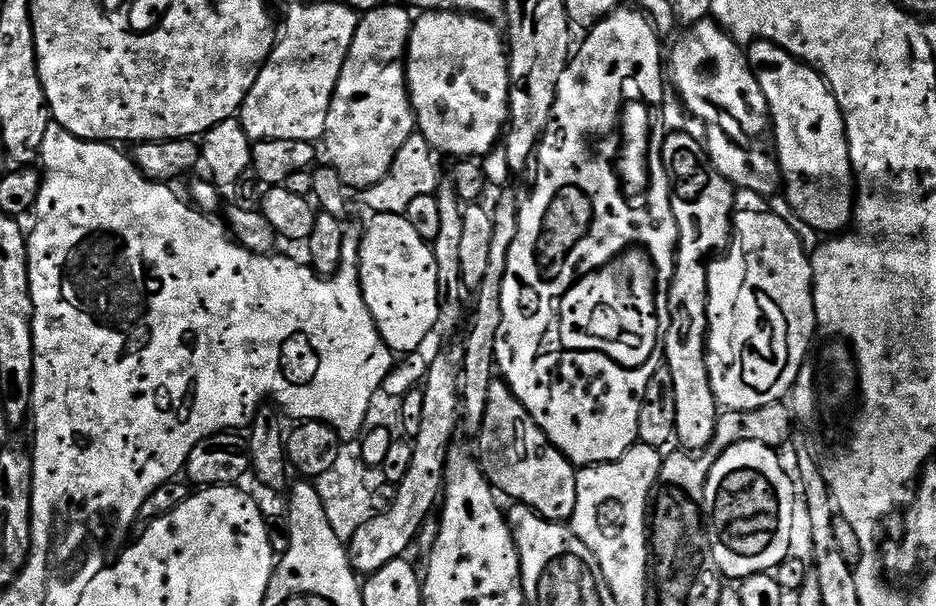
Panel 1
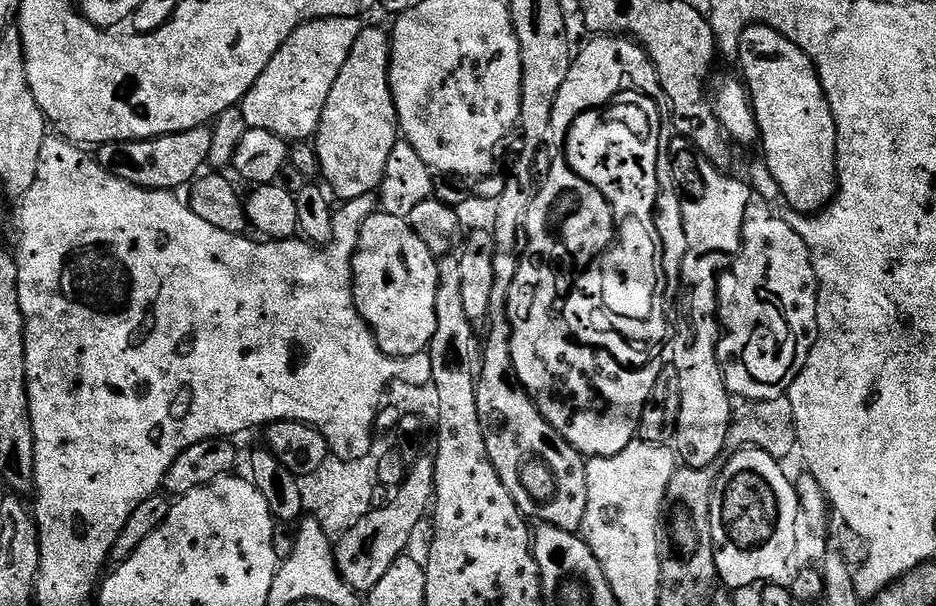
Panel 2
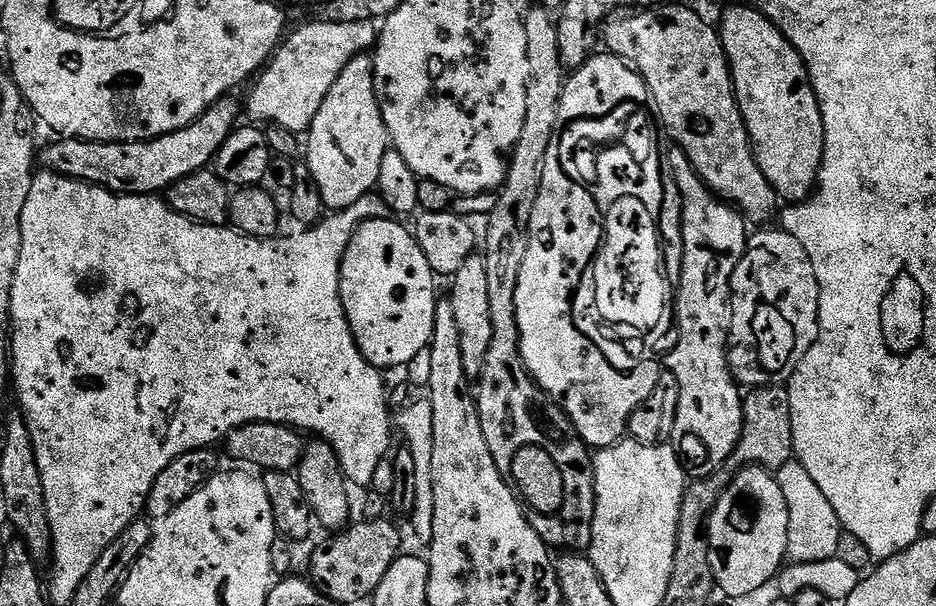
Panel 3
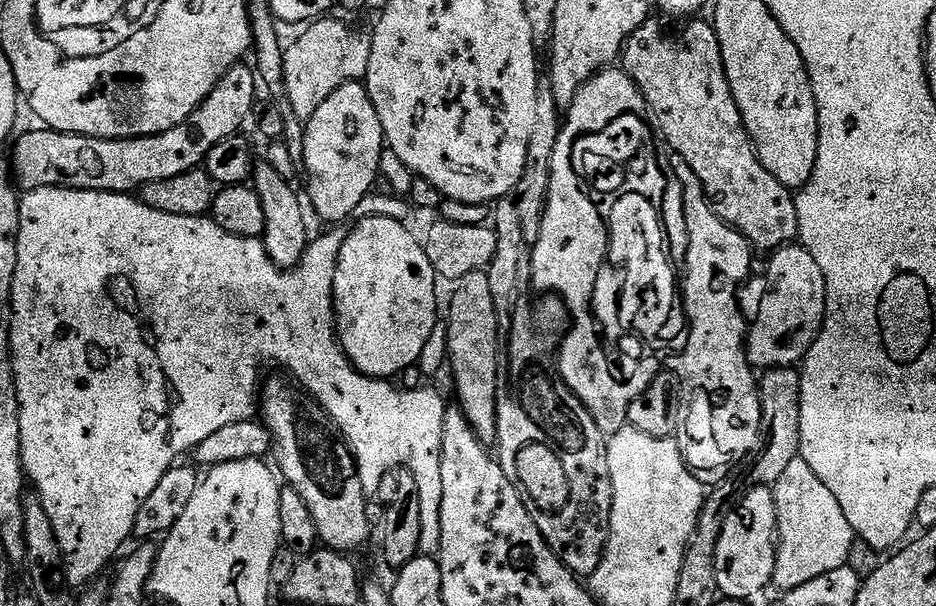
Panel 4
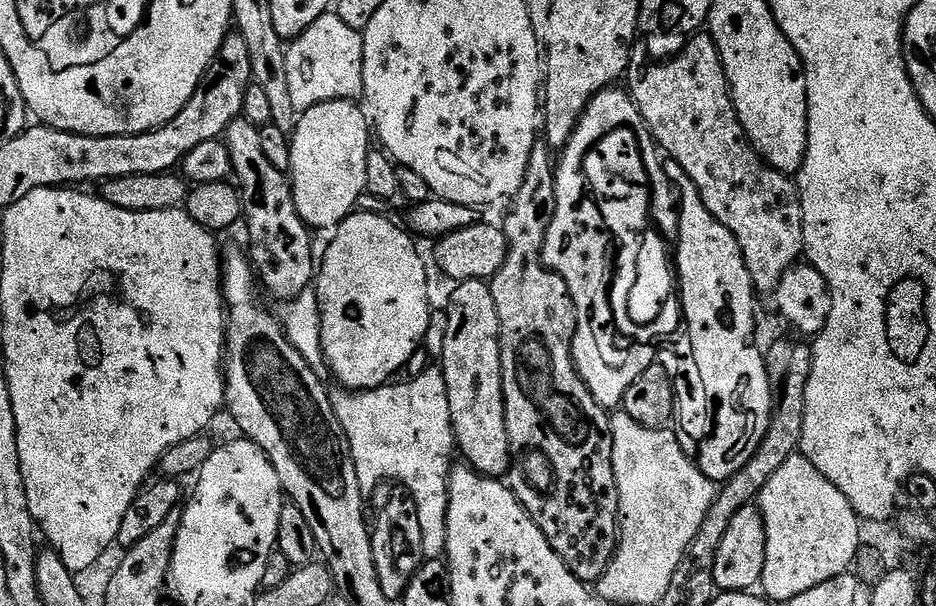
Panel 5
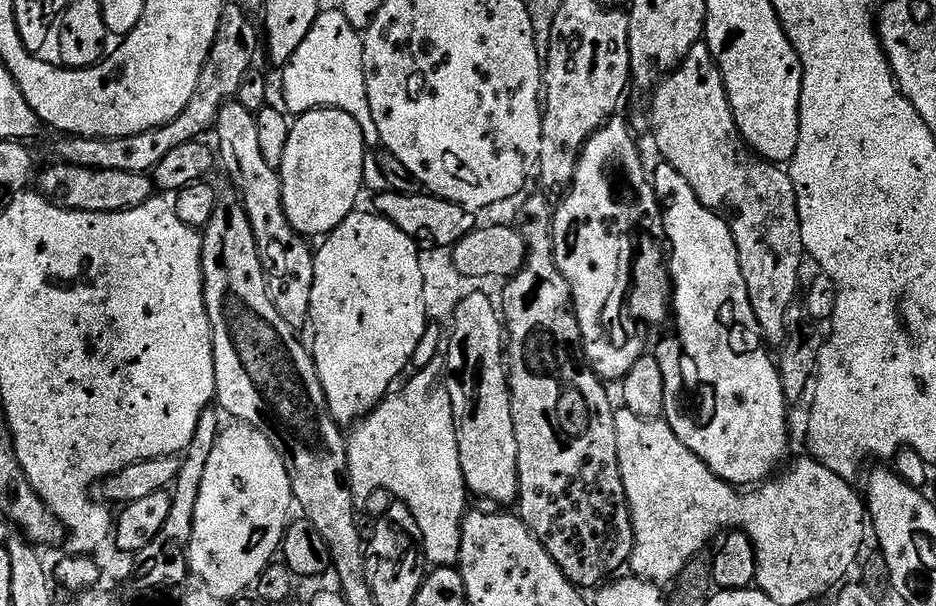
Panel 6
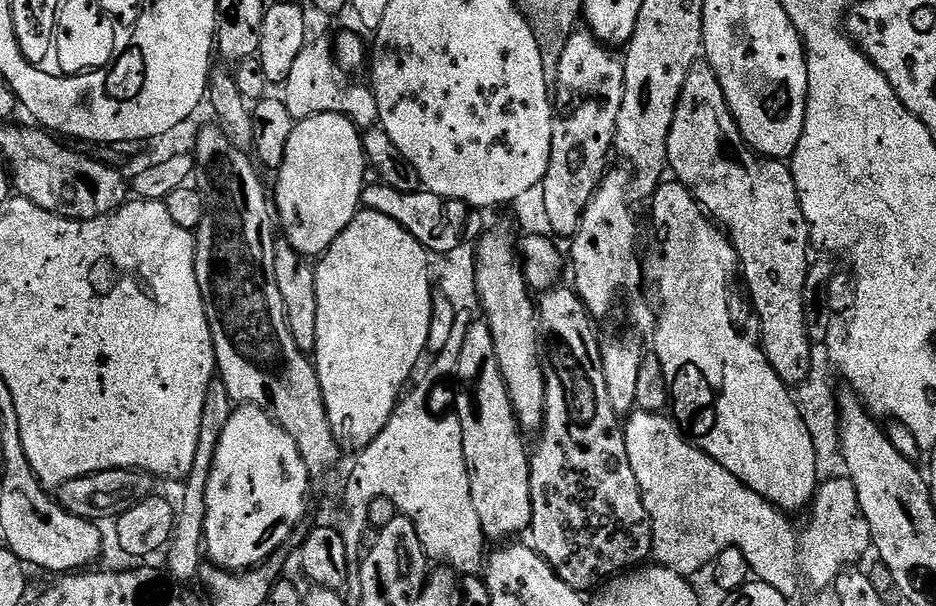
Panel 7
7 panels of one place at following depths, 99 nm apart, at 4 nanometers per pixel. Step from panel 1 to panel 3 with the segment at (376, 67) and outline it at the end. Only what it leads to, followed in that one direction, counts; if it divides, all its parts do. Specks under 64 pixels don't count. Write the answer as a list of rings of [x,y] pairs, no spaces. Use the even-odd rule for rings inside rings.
[[[371,55],[354,57],[346,70],[338,74],[330,94],[326,94],[318,114],[314,114],[306,139],[306,163],[322,194],[325,209],[354,206],[354,202],[376,188],[378,170],[382,170],[382,158],[390,150],[390,141],[376,97]]]

